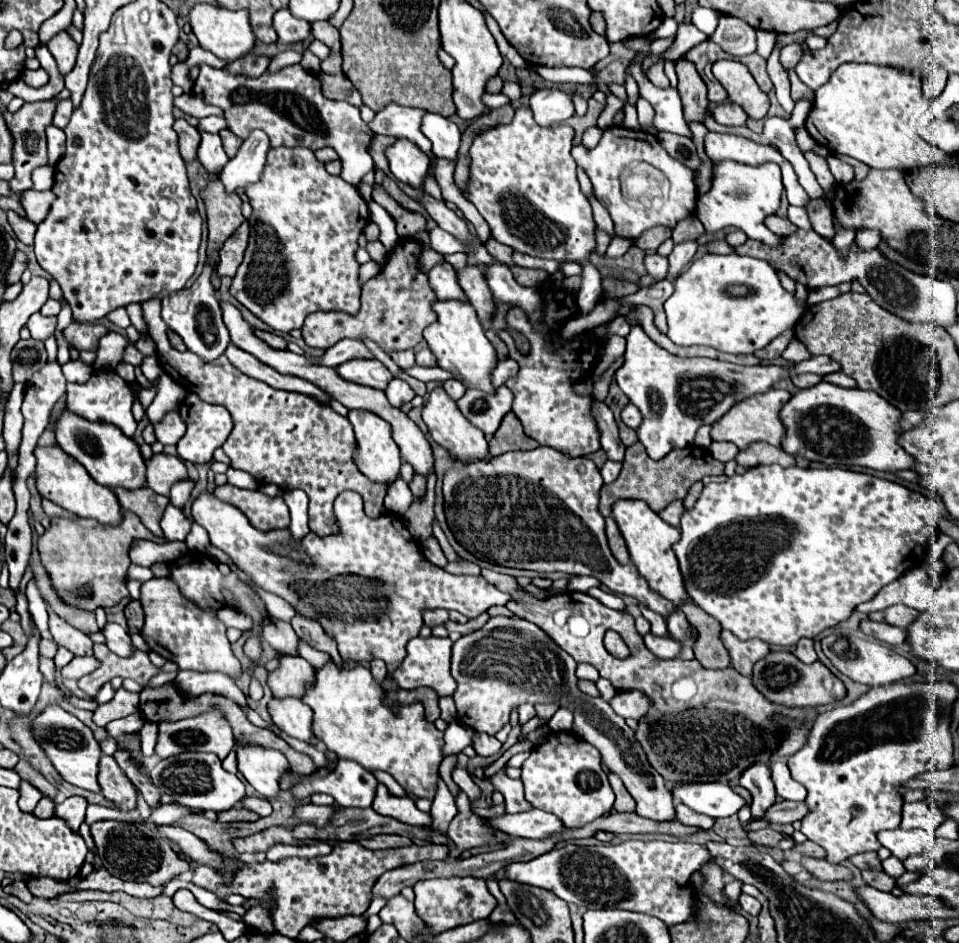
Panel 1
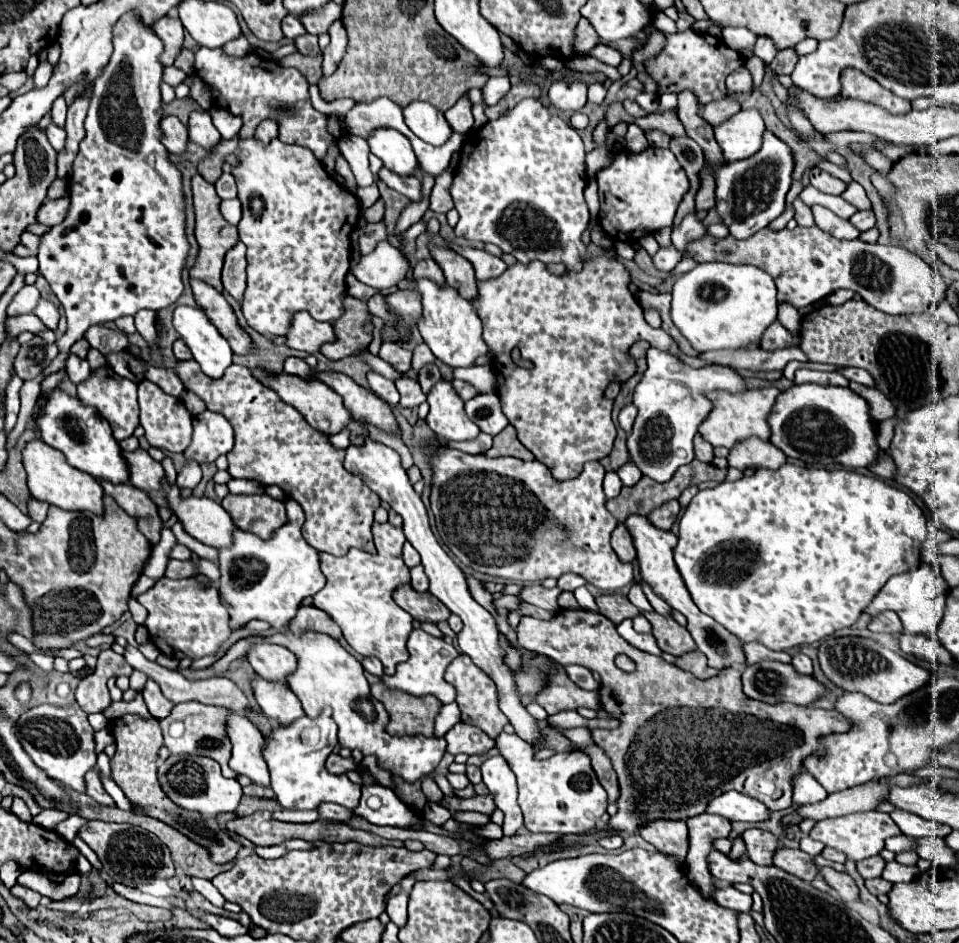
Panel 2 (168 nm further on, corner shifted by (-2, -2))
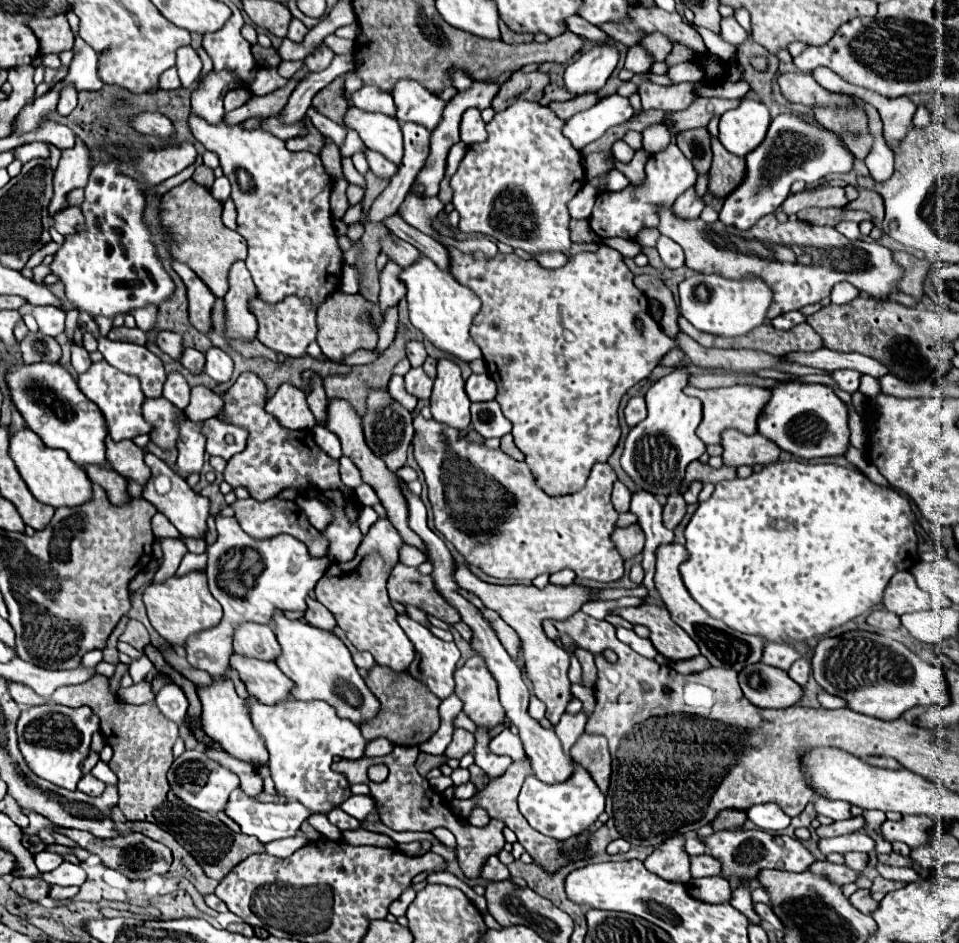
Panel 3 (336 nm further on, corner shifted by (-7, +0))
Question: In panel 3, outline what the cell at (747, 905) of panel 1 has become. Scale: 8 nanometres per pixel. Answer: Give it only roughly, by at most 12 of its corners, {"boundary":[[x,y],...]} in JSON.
{"boundary":[[722,876],[694,878],[688,888],[694,898],[724,904],[732,886]]}

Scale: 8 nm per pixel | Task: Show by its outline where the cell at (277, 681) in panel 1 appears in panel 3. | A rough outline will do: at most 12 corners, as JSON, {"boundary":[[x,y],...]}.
{"boundary":[[242,624],[234,652],[272,662],[282,648],[270,626]]}

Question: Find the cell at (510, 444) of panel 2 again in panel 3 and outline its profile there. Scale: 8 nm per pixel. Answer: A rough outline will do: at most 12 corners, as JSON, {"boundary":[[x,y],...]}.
{"boundary":[[512,434],[500,438],[500,450],[514,460],[524,460]]}

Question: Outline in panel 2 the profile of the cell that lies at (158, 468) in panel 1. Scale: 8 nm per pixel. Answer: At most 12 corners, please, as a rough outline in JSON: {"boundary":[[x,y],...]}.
{"boundary":[[145,450],[123,452],[129,482],[145,492],[161,488],[165,470]]}

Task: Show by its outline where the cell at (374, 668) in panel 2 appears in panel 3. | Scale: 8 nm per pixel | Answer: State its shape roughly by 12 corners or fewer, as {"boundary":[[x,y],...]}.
{"boundary":[[352,650],[354,664],[358,668],[370,670],[376,660],[370,652]]}

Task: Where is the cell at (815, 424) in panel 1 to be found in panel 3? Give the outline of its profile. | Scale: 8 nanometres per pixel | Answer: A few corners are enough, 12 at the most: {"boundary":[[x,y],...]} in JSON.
{"boundary":[[772,388],[758,432],[798,458],[844,456],[834,388]]}

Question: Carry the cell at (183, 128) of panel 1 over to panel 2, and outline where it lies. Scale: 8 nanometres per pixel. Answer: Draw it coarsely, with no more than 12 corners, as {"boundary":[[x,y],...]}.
{"boundary":[[161,118],[161,142],[171,154],[187,148],[187,126]]}

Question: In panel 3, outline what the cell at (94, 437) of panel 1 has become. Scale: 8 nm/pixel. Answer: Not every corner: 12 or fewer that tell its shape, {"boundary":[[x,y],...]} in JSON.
{"boundary":[[60,364],[6,372],[50,448],[106,466],[106,420]]}

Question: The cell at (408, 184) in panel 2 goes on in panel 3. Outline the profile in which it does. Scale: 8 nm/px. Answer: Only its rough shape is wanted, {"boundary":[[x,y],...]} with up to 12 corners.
{"boundary":[[364,150],[370,170],[390,180],[398,172],[394,162],[382,154]]}

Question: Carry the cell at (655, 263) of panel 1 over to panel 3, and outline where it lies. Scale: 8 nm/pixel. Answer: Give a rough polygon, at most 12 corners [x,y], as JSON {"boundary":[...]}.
{"boundary":[[660,236],[656,248],[668,268],[684,266],[682,248]]}

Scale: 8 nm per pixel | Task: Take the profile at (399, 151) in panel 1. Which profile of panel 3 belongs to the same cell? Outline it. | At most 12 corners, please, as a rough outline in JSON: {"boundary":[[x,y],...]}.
{"boundary":[[350,108],[344,126],[394,164],[404,142],[398,120]]}

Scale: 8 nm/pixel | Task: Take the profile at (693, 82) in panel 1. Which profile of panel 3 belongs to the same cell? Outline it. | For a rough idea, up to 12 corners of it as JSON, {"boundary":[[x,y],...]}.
{"boundary":[[714,136],[708,192],[724,198],[742,182],[746,162]]}

